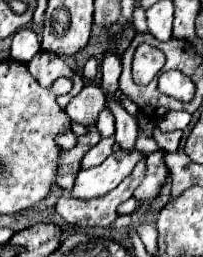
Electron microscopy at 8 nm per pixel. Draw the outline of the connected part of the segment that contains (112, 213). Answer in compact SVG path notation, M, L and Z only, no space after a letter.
M145 159L133 169L133 173L117 189L109 191L107 195L99 199L87 199L87 201L63 195L57 201L55 211L67 223L77 227L113 227L115 219L119 217L117 207L133 195L135 187L143 179L143 173L145 173Z

